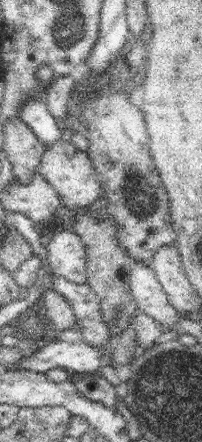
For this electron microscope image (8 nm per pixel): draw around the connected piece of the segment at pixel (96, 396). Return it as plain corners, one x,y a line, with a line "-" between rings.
80,375
80,377
72,377
74,381
74,389
88,401
100,403
108,409
114,409
118,405
118,395
114,391
114,387
102,377
102,375

